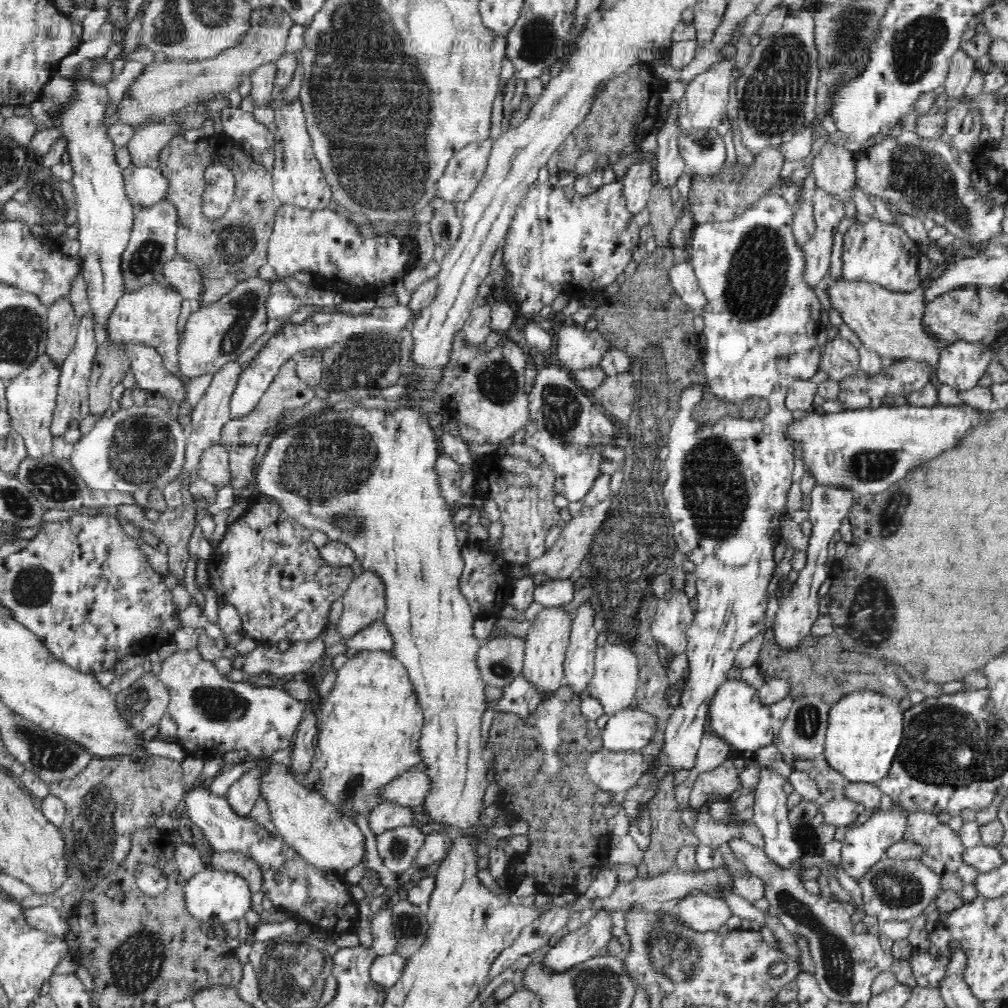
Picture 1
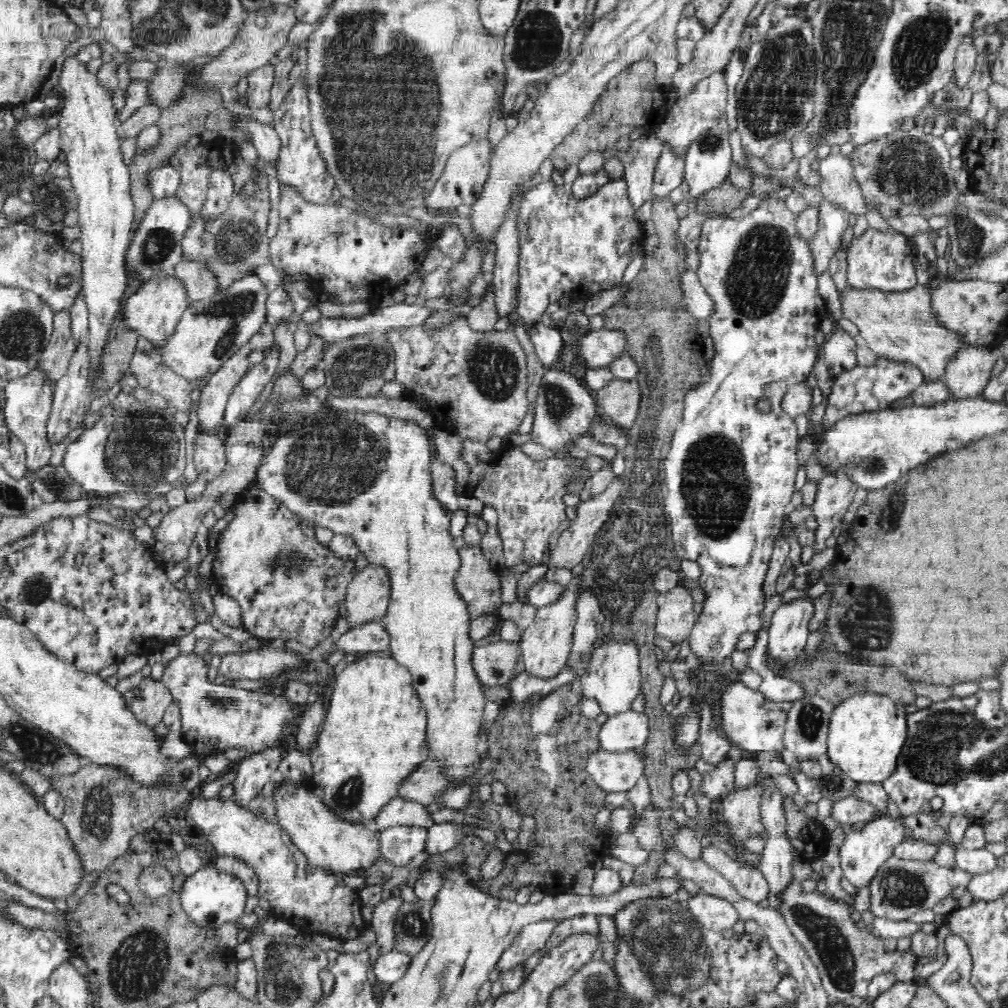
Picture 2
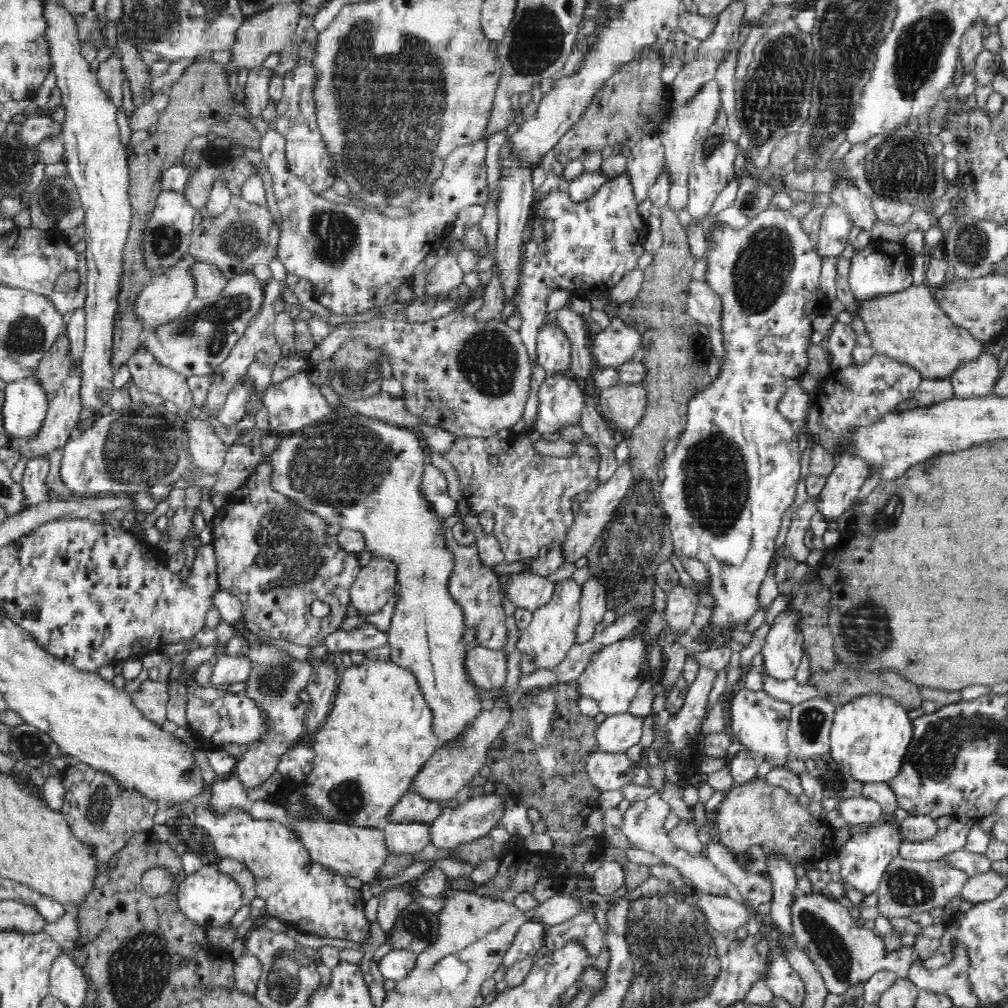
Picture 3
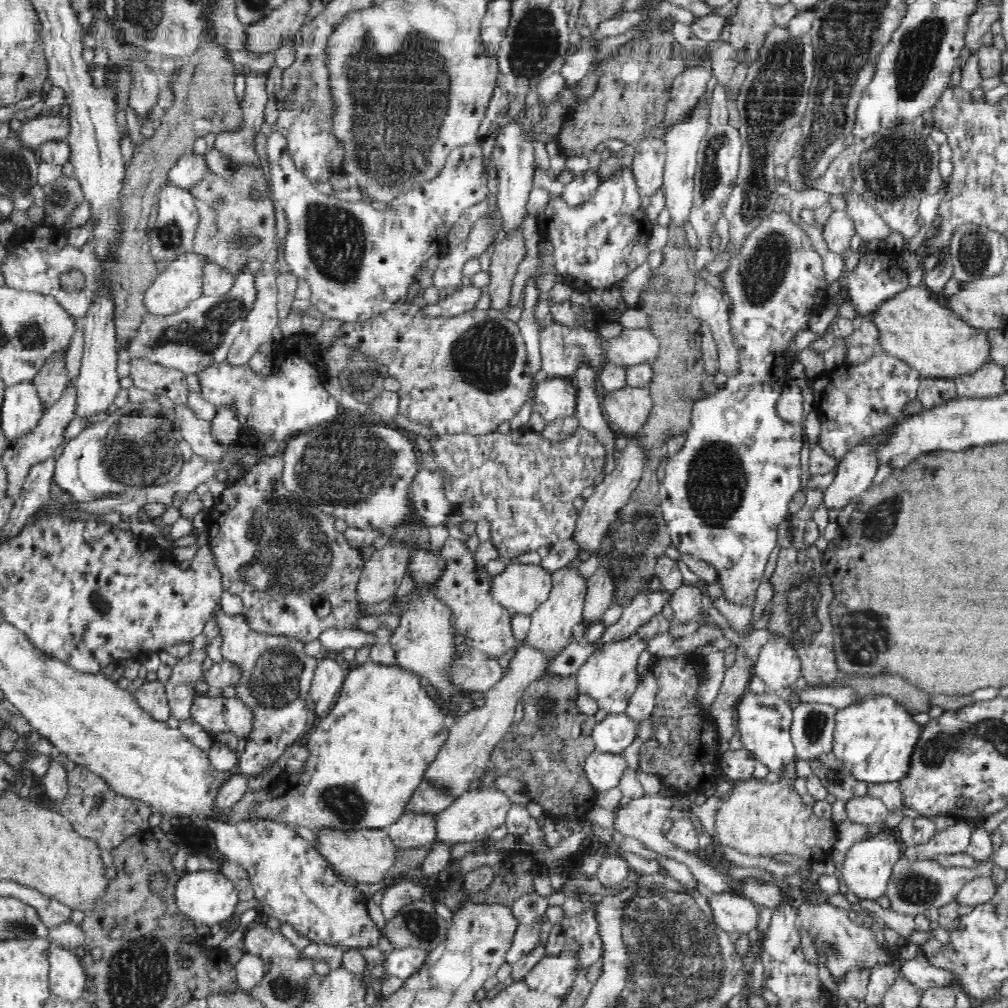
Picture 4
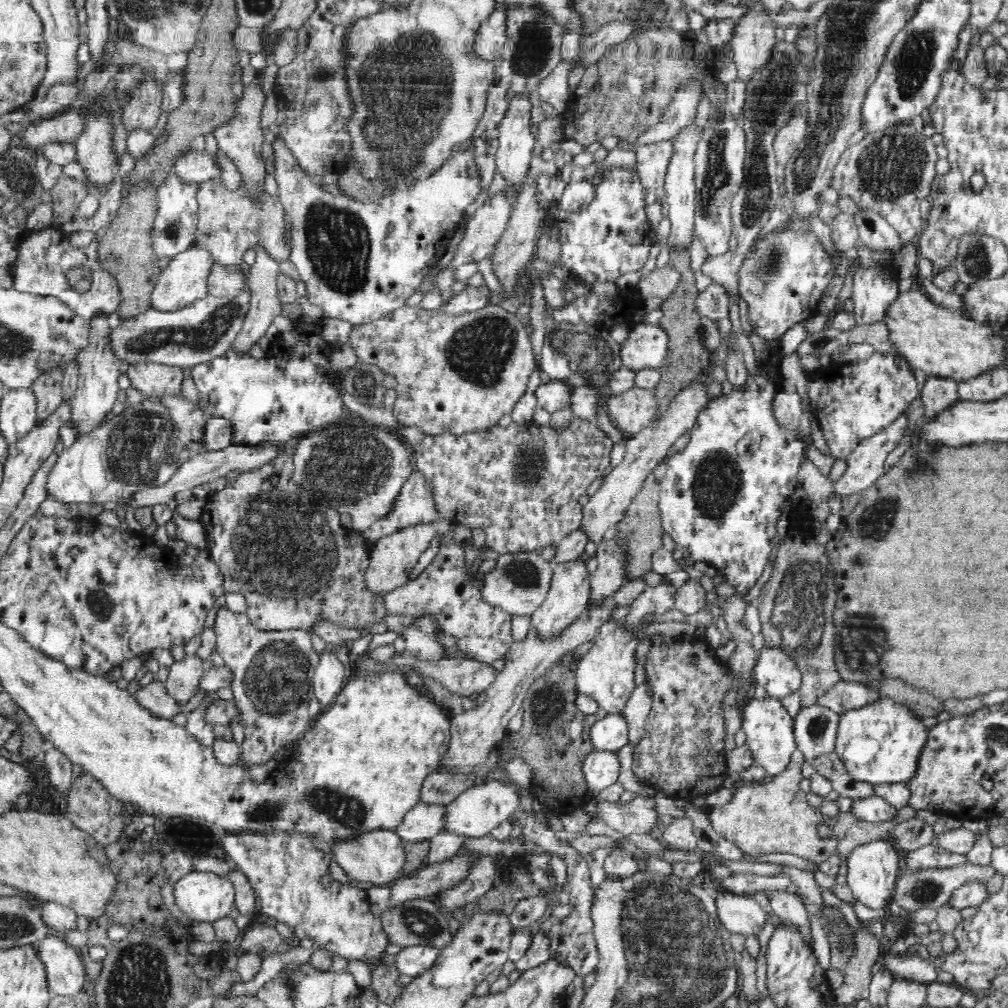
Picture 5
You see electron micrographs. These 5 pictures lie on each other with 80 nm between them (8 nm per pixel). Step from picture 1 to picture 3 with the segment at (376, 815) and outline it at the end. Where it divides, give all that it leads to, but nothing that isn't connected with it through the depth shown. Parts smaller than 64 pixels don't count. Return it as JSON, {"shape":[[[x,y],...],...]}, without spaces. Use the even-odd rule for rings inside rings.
{"shape":[[[409,791],[404,794],[401,798],[401,801],[394,806],[394,812],[390,814],[389,821],[390,823],[412,823],[420,822],[424,824],[431,825],[434,819],[444,810],[444,804],[441,801],[436,799],[428,799],[424,795],[420,795],[418,791]]]}

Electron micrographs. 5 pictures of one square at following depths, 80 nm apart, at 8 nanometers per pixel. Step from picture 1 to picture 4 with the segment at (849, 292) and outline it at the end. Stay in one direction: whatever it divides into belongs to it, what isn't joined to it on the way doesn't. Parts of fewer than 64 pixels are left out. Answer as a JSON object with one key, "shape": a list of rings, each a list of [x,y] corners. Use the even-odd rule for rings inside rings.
{"shape":[[[909,286],[894,298],[886,300],[872,321],[880,329],[880,351],[906,362],[923,378],[954,380],[970,377],[992,361],[988,333],[956,316],[954,309],[946,307],[925,286]]]}

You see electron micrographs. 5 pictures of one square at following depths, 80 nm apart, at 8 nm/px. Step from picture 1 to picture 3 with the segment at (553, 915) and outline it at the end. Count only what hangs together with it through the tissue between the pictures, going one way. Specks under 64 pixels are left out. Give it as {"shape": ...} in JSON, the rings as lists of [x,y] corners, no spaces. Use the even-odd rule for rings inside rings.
{"shape":[[[527,920],[519,926],[512,946],[506,951],[503,966],[508,968],[524,958],[533,956],[542,947],[544,926],[537,921]]]}

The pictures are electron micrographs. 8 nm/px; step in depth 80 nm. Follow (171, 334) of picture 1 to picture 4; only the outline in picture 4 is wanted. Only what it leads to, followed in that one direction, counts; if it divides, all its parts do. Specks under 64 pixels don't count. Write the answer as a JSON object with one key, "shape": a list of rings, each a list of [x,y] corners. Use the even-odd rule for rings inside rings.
{"shape":[[[186,251],[179,254],[173,261],[167,262],[165,269],[160,271],[154,282],[146,290],[146,307],[148,313],[155,315],[169,315],[182,310],[190,302],[202,297],[204,289],[204,266],[206,266],[206,256],[196,253],[196,251]]]}

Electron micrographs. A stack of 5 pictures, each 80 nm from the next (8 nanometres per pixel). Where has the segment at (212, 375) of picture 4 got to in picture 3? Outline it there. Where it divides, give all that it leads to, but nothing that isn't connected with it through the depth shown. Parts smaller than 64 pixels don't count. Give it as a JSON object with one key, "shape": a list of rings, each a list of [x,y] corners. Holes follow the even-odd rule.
{"shape":[[[306,359],[304,366],[298,371],[282,380],[282,382],[274,382],[270,386],[266,386],[262,392],[256,392],[256,384],[253,378],[245,375],[239,380],[235,386],[250,386],[248,398],[246,398],[246,414],[258,414],[262,408],[268,412],[268,426],[270,433],[279,439],[290,436],[292,433],[302,431],[303,429],[314,426],[314,424],[327,419],[328,416],[334,414],[334,406],[324,398],[324,394],[320,392],[318,386],[314,386],[310,382],[311,361]]]}

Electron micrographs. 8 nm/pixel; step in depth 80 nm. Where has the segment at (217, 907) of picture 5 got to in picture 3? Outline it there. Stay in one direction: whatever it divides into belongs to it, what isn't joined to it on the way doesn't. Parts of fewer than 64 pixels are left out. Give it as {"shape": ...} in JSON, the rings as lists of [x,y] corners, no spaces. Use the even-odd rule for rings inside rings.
{"shape":[[[214,865],[204,866],[184,876],[176,884],[174,892],[178,896],[178,909],[182,914],[193,923],[193,926],[204,929],[226,925],[244,905],[242,890],[232,878],[219,872]]]}

